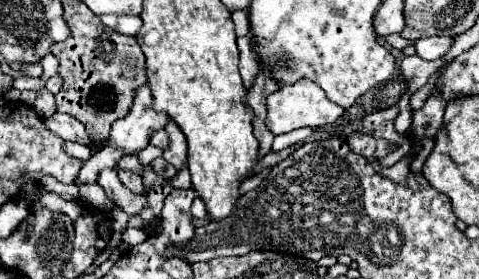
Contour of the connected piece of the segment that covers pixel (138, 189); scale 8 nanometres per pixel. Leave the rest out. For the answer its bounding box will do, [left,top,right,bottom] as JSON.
[119,171,145,193]

